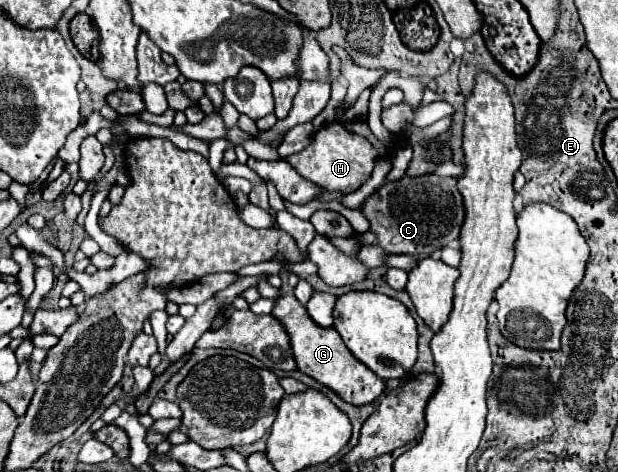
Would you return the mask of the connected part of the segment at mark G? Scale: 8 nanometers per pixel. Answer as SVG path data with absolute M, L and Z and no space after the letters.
M282 270L280 278L282 278L284 296L276 300L276 308L272 316L276 316L290 334L290 344L294 350L294 358L298 362L298 370L312 376L316 382L328 386L352 406L366 406L372 404L376 398L380 398L386 390L386 382L380 376L376 376L372 370L368 370L364 364L360 364L352 356L352 352L348 352L346 344L340 340L340 334L334 328L320 328L314 324L312 318L306 316L306 308L292 294L300 278L290 270Z

